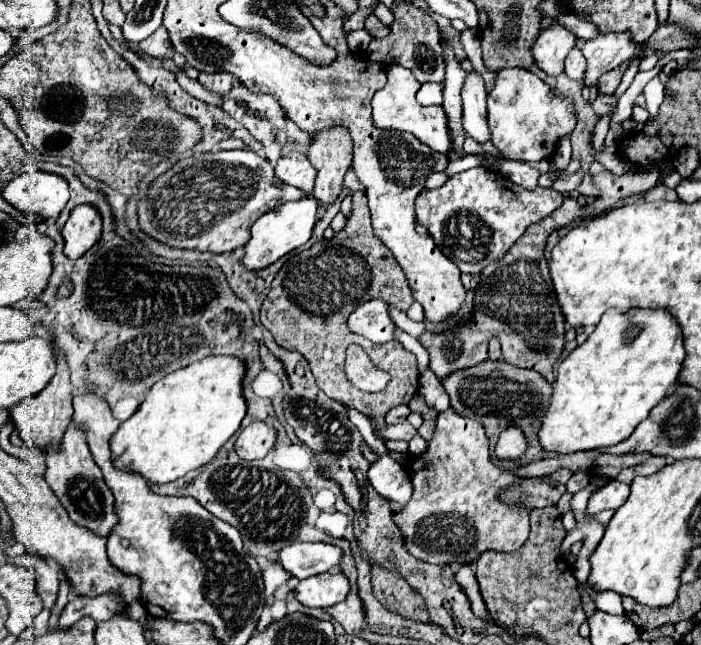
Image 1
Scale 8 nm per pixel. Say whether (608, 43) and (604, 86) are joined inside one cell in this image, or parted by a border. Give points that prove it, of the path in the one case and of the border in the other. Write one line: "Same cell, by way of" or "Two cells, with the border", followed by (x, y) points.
Two cells, with the border (597, 83), (597, 80), (604, 73), (607, 73), (611, 70), (615, 70), (615, 68), (619, 67), (623, 62), (629, 61)

